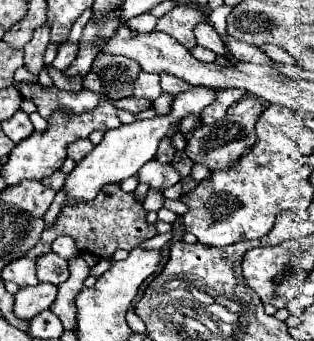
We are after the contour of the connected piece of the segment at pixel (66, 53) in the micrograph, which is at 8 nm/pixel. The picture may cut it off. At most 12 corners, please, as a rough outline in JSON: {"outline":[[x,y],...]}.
{"outline":[[78,44],[58,46],[52,68],[66,72],[74,62]]}

